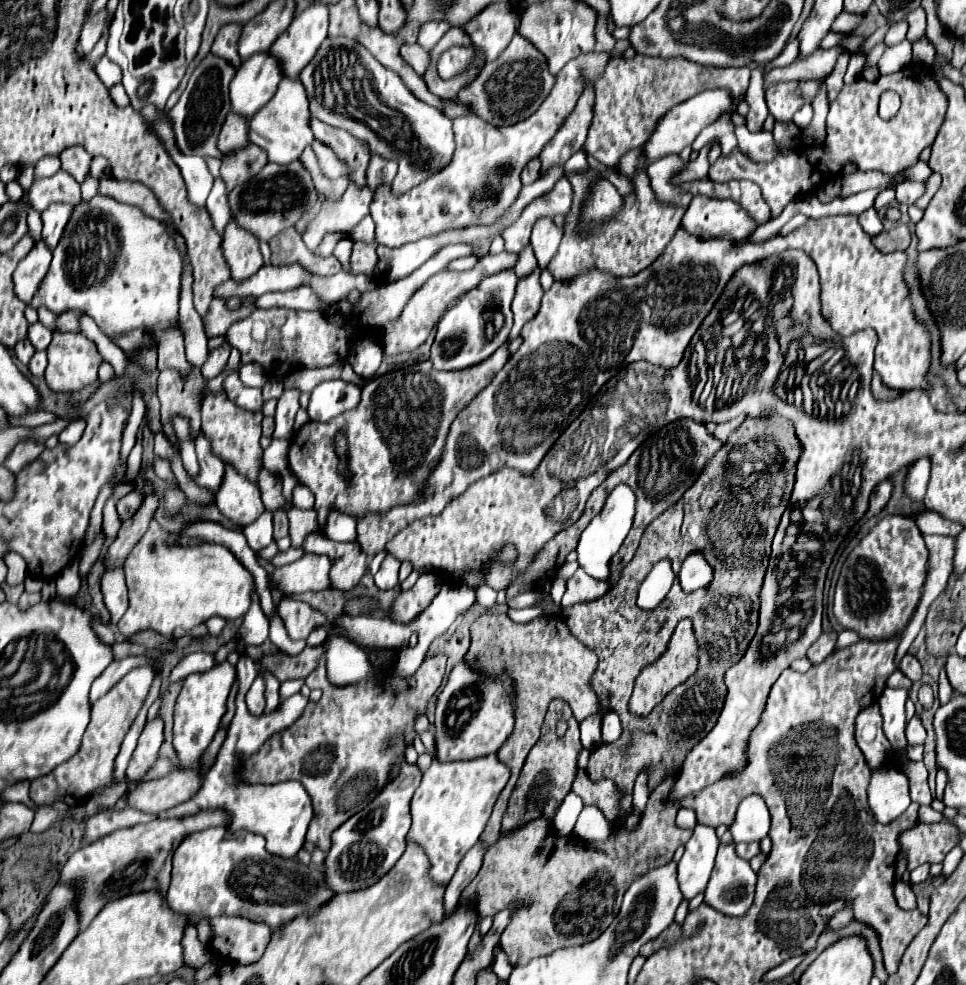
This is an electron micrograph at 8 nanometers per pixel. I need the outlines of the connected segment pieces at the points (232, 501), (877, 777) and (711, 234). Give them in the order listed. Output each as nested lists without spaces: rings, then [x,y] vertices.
[[[226,466],[222,488],[216,494],[216,506],[226,518],[234,520],[234,524],[238,526],[252,524],[266,510],[260,500],[258,486],[250,484],[230,466]]]
[[[886,762],[872,772],[868,804],[880,824],[892,822],[910,806],[908,778],[894,762]]]
[[[692,194],[690,206],[682,218],[682,228],[698,238],[726,238],[740,240],[748,236],[756,224],[748,216],[748,212],[732,202],[710,198],[704,194]]]

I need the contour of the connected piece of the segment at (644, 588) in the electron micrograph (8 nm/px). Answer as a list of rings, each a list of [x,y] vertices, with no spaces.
[[[662,558],[656,563],[642,582],[637,593],[637,605],[640,608],[656,608],[664,596],[668,594],[674,580],[672,562],[668,558]]]

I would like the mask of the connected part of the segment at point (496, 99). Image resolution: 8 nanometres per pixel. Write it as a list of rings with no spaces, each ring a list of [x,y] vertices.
[[[516,34],[502,56],[498,56],[494,62],[488,62],[482,70],[482,76],[478,76],[468,90],[460,90],[456,98],[478,108],[480,118],[498,126],[506,126],[532,116],[546,100],[554,84],[556,78],[548,72],[544,54],[528,38]]]

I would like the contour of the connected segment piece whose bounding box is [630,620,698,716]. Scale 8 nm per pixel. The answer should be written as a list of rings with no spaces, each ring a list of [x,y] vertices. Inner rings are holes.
[[[680,620],[678,626],[674,628],[672,636],[670,636],[670,642],[668,642],[668,648],[666,652],[652,664],[644,666],[636,678],[636,686],[634,686],[634,692],[632,692],[632,698],[630,698],[630,710],[634,714],[640,714],[640,716],[646,716],[650,714],[650,710],[664,700],[664,696],[676,688],[678,684],[686,682],[694,672],[696,672],[696,666],[698,666],[698,658],[696,658],[696,640],[694,640],[694,630],[692,630],[692,622],[690,620]],[[650,680],[650,684],[648,684]],[[642,682],[646,682],[646,698],[640,700],[640,692],[642,692]]]

